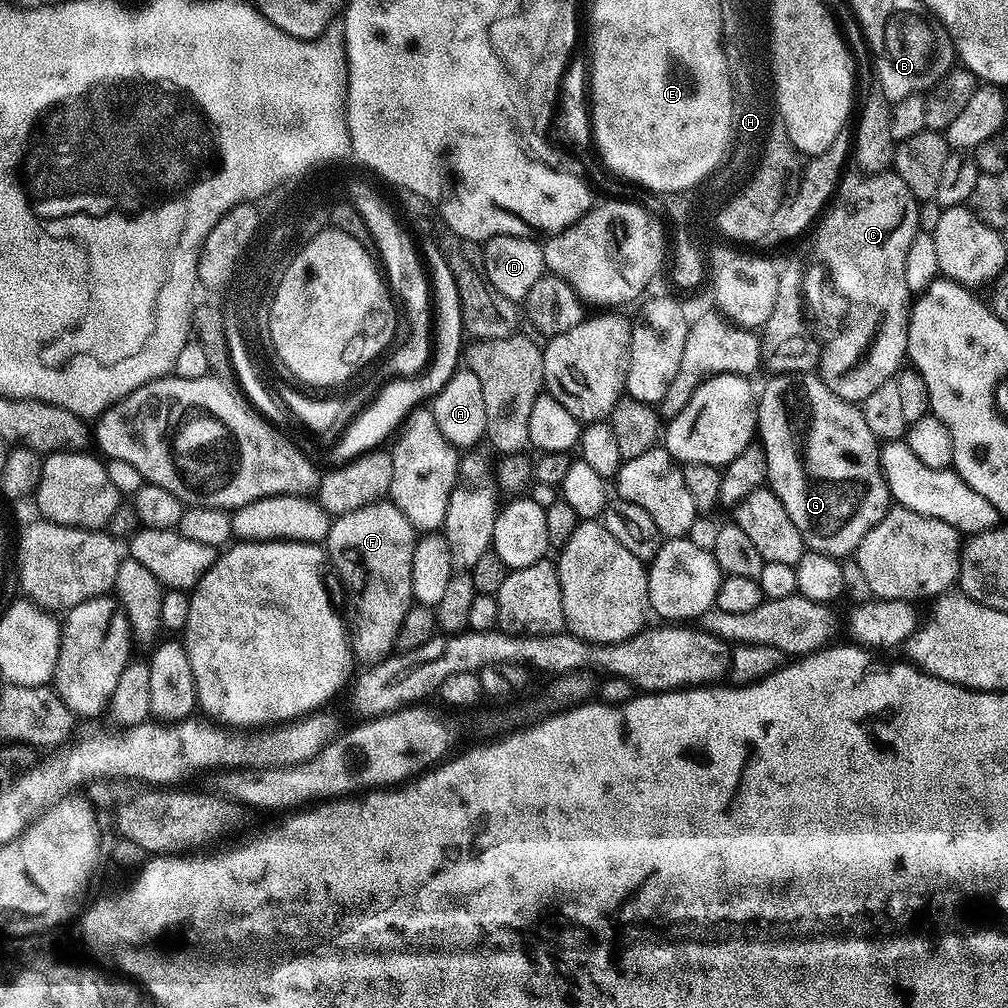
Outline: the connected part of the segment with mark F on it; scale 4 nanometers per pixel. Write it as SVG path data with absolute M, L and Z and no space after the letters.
M387 499L377 500L375 504L367 504L362 506L358 510L354 510L350 514L345 516L337 516L333 519L330 530L328 531L328 539L326 541L326 556L332 564L336 567L336 572L340 575L340 580L344 583L344 592L348 595L348 616L346 612L346 628L350 633L350 643L352 645L352 655L357 661L360 660L364 663L364 666L371 666L387 661L387 656L393 655L396 648L396 639L398 638L398 630L402 626L402 618L406 618L406 614L414 603L414 597L412 595L412 567L414 566L414 550L416 549L416 542L418 539L418 533L413 528L412 523L406 518L406 514L402 514L402 510L398 510L398 506L394 506Z

